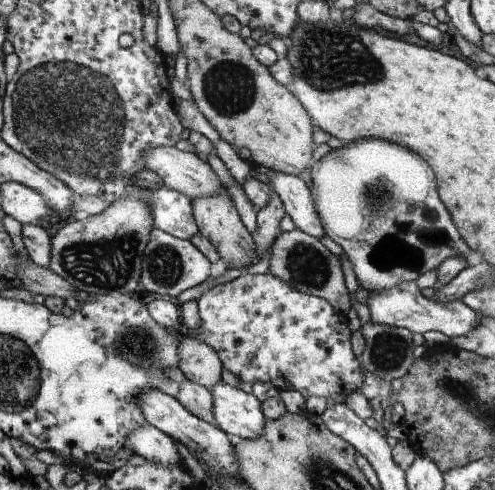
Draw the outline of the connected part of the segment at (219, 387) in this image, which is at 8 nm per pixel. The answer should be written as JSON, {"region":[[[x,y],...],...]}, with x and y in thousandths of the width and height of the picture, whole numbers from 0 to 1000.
{"region":[[[448,776],[424,796],[432,806],[436,869],[473,898],[519,896],[533,886],[539,853],[531,843],[529,822],[517,806],[493,800],[485,790],[469,790]]]}

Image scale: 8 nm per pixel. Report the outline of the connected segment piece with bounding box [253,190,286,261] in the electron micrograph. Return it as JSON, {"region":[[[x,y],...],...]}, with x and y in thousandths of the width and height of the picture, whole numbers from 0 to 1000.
{"region":[[[552,388],[541,412],[519,435],[521,467],[519,473],[511,476],[511,486],[519,498],[519,533],[568,476],[566,449],[576,437],[576,416],[562,394]]]}

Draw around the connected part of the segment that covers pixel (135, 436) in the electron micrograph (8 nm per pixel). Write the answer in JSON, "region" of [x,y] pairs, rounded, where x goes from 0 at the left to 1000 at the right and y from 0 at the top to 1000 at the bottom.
{"region":[[[299,863],[281,869],[263,892],[265,916],[271,927],[291,931],[295,939],[325,949],[370,949],[370,939],[352,896],[331,880],[319,878]]]}

